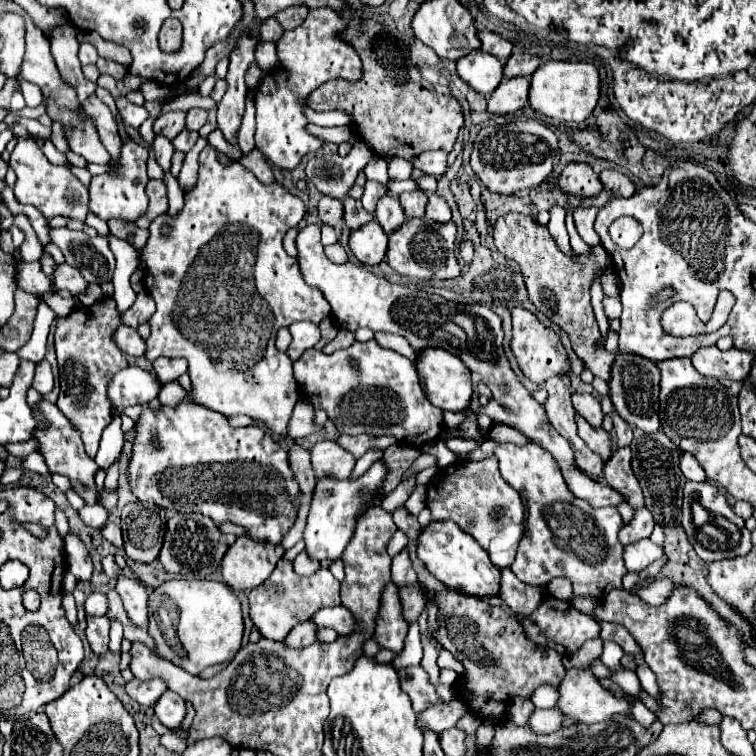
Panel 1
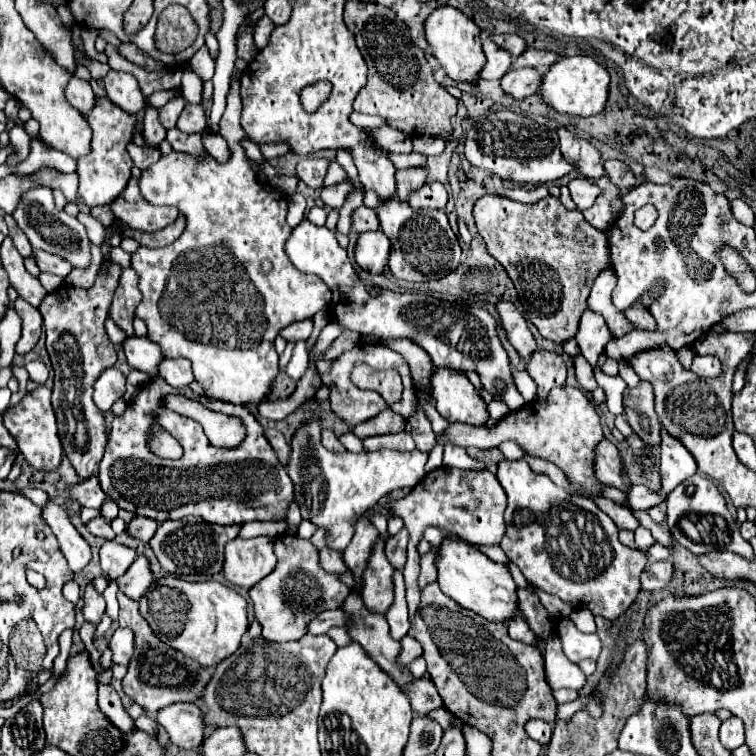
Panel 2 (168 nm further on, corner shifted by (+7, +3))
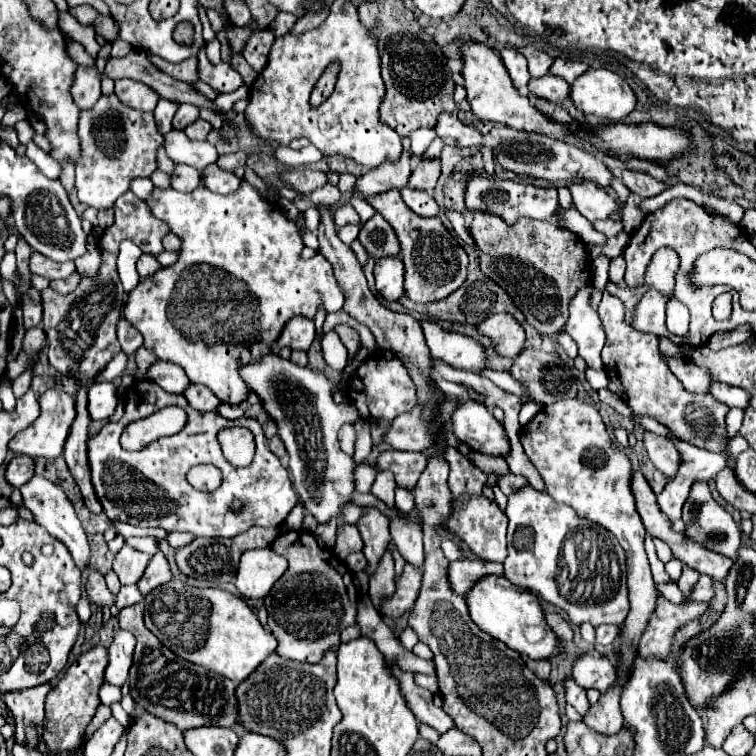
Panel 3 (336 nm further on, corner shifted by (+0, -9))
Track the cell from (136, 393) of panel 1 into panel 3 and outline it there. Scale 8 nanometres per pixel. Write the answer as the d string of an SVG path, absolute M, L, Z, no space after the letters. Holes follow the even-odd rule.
M112 382L106 384L90 384L88 388L88 414L92 420L106 420L116 408L116 386Z

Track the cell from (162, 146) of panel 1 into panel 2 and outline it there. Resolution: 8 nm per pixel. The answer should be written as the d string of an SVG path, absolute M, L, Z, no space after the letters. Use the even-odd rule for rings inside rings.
M149 106L147 112L145 112L145 122L143 122L143 138L149 146L157 148L163 140L165 140L165 128L161 126L159 122L159 116L157 116L157 108Z

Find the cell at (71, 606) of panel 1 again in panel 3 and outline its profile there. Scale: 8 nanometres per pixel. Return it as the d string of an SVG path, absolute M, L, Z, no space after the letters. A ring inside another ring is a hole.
M50 684L26 688L22 692L2 692L2 700L10 708L16 722L16 740L36 748L44 732L44 700L52 690Z

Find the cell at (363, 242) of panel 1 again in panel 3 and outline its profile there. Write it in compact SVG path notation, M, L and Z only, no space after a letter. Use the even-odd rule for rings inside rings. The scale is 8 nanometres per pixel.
M382 258L374 268L376 290L388 302L404 296L404 264L398 258Z

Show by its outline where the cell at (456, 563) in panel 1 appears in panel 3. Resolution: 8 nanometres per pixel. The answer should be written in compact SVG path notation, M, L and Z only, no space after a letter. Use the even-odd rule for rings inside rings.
M486 576L478 580L470 594L466 594L466 602L474 624L496 640L504 642L508 648L514 648L518 654L532 660L548 660L564 652L562 642L546 624L538 596L526 590L518 592L518 588L514 588L514 584L510 584L510 580L506 580L504 576Z

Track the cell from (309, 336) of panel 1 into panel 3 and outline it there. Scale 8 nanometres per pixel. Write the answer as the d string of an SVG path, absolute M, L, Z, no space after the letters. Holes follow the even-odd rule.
M290 318L290 322L284 324L276 348L290 346L294 350L308 350L314 340L314 320L310 318Z

